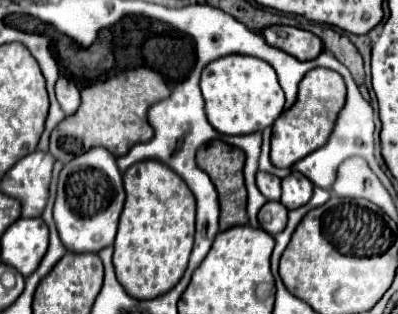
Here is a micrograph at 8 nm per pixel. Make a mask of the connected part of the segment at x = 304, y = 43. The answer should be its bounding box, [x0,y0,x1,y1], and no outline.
[263,25,323,61]

